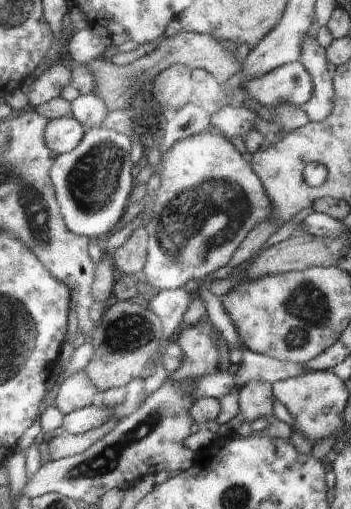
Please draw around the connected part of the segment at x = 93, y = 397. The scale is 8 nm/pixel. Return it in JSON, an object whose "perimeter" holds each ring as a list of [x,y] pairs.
{"perimeter":[[[84,370],[64,380],[59,389],[56,404],[64,415],[72,415],[72,412],[90,407],[98,400],[100,400],[100,390]]]}

